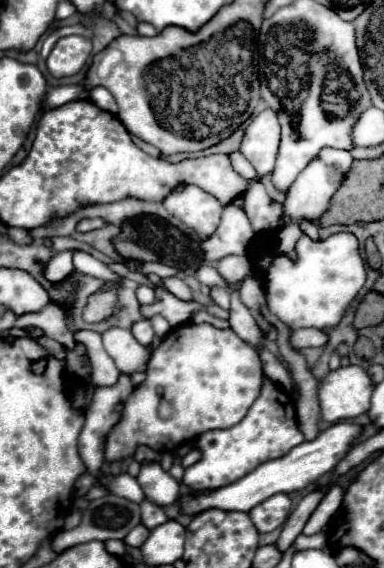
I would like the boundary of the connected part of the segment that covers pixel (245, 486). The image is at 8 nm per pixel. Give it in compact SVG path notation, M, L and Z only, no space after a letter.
M350 421L334 423L332 427L322 431L314 441L304 441L298 447L294 447L290 453L286 453L284 457L262 463L250 475L242 477L238 483L232 483L230 487L220 487L218 491L212 491L208 495L182 497L180 499L182 513L196 515L196 513L212 509L212 507L224 509L224 511L250 511L252 507L256 507L258 503L262 503L264 499L268 499L274 493L300 491L304 487L316 483L318 477L322 477L324 473L332 471L336 467L336 463L348 455L348 451L352 449L352 441L356 441L362 435L362 431L364 431L362 425L356 425Z

